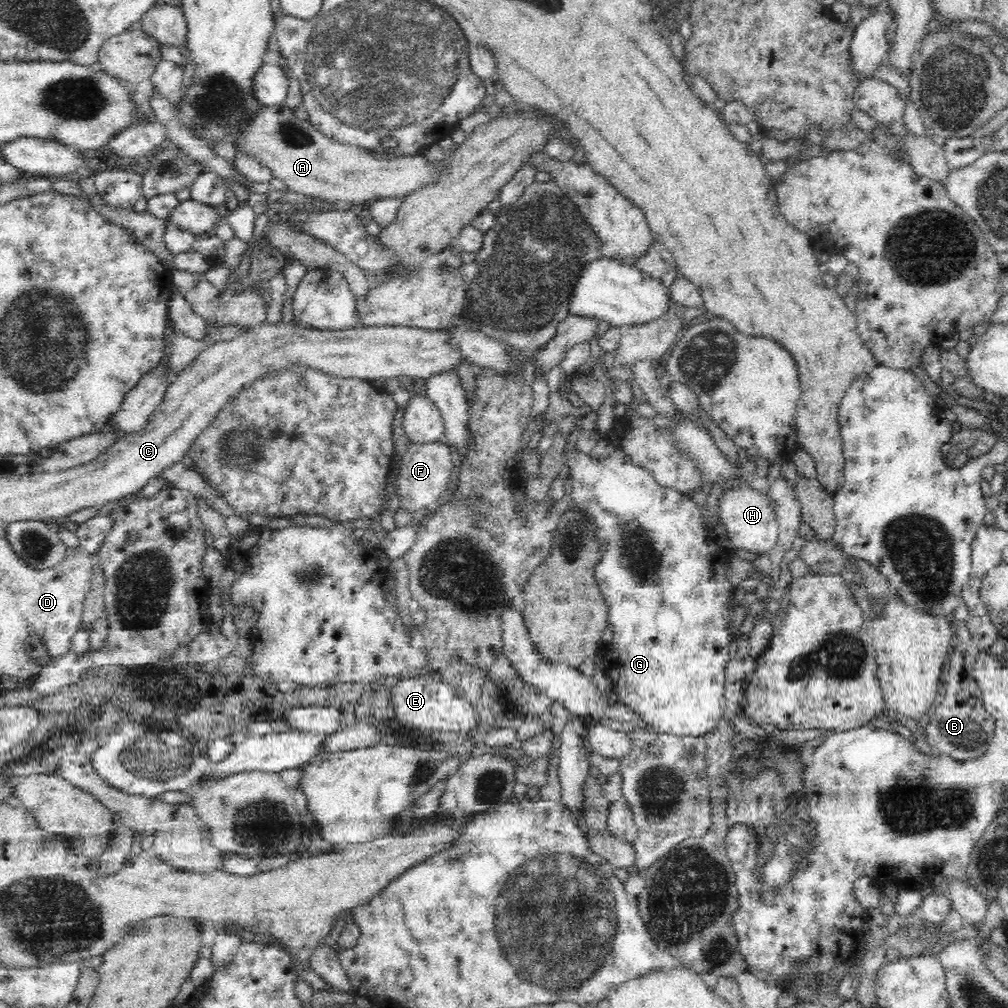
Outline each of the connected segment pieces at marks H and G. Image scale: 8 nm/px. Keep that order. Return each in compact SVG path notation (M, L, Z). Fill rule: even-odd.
M750 485L733 486L719 499L718 514L718 520L722 521L727 530L729 542L735 549L766 554L776 546L779 537L779 522L777 521L777 509L769 493L758 492Z
M576 449L566 453L567 465L572 476L571 500L572 506L576 509L586 511L589 516L596 518L593 522L600 531L597 536L602 536L601 540L606 543L607 551L602 556L602 560L595 568L595 576L600 582L599 588L605 596L606 602L609 604L609 634L608 639L612 648L602 646L606 654L605 665L606 674L610 676L609 684L612 685L615 693L619 696L619 700L628 707L634 709L636 713L642 714L642 721L645 726L649 726L653 731L667 733L679 736L696 736L706 735L713 729L717 728L719 720L727 711L724 698L726 664L730 660L728 647L731 643L730 630L730 610L733 604L733 587L728 584L728 580L720 580L718 576L710 574L714 568L710 568L714 564L714 558L704 558L702 554L706 554L708 550L708 532L704 528L704 520L700 518L701 508L699 508L692 499L688 499L686 495L675 491L673 488L663 487L656 483L656 479L650 474L646 468L634 465L630 461L630 457L624 454L624 451L614 451L604 459L594 459L590 453L583 453Z

